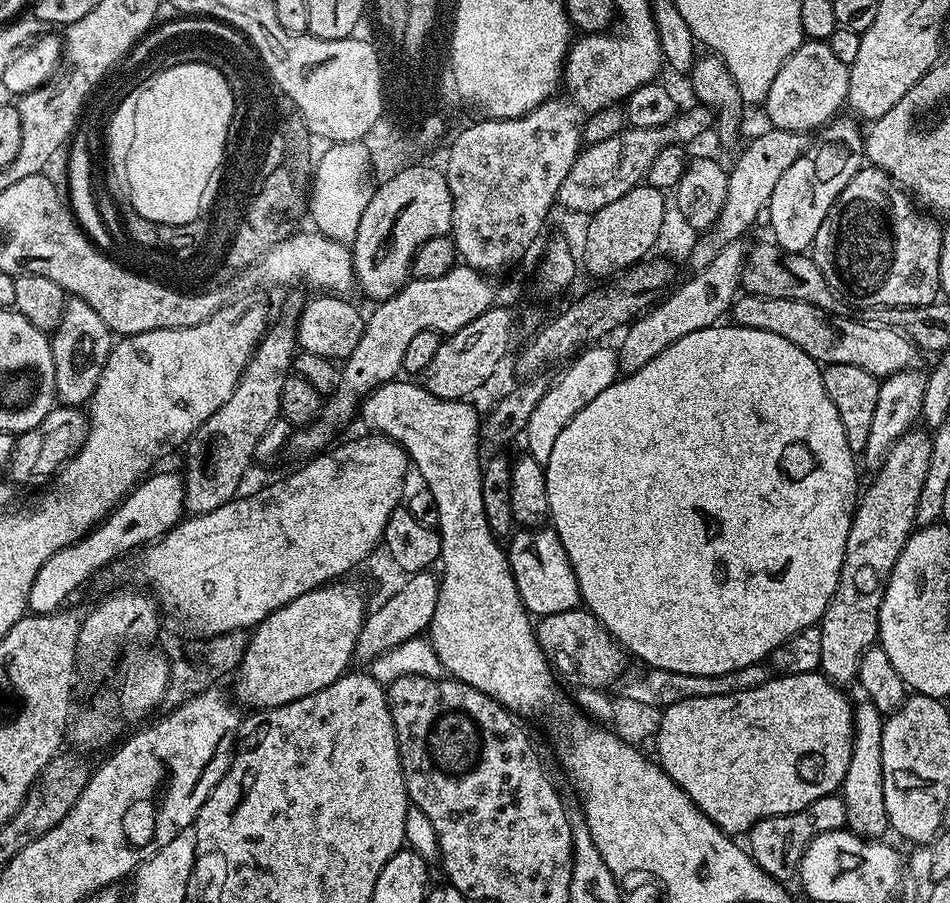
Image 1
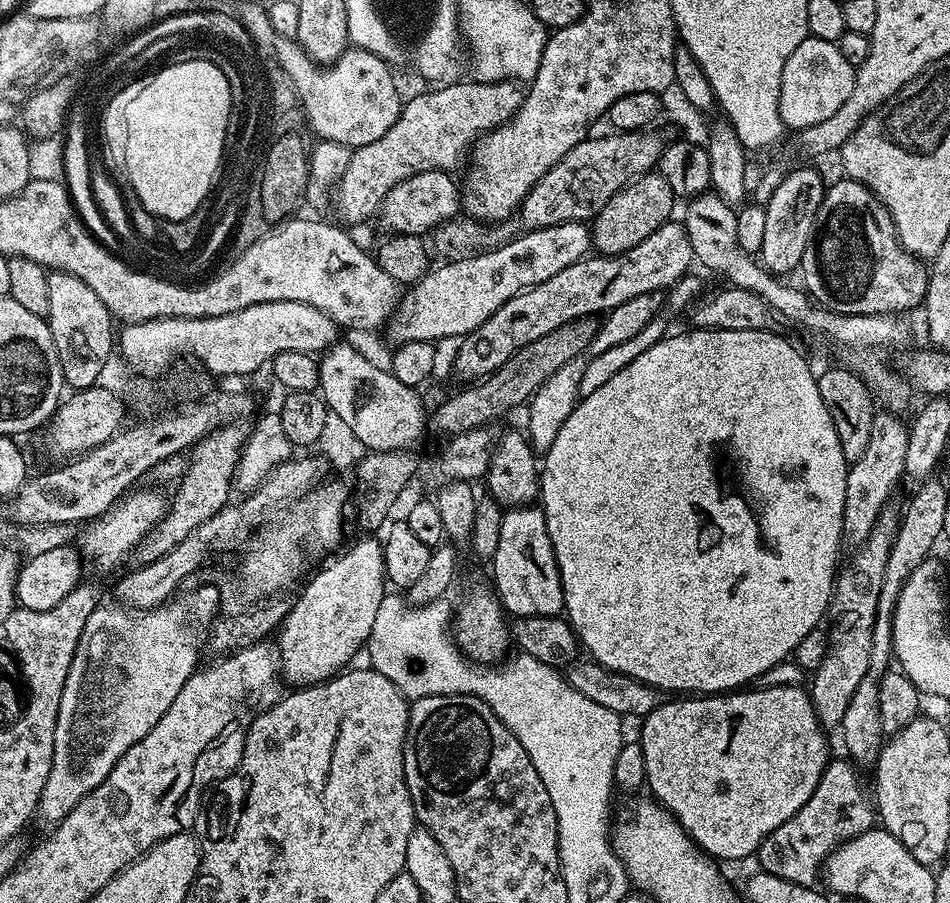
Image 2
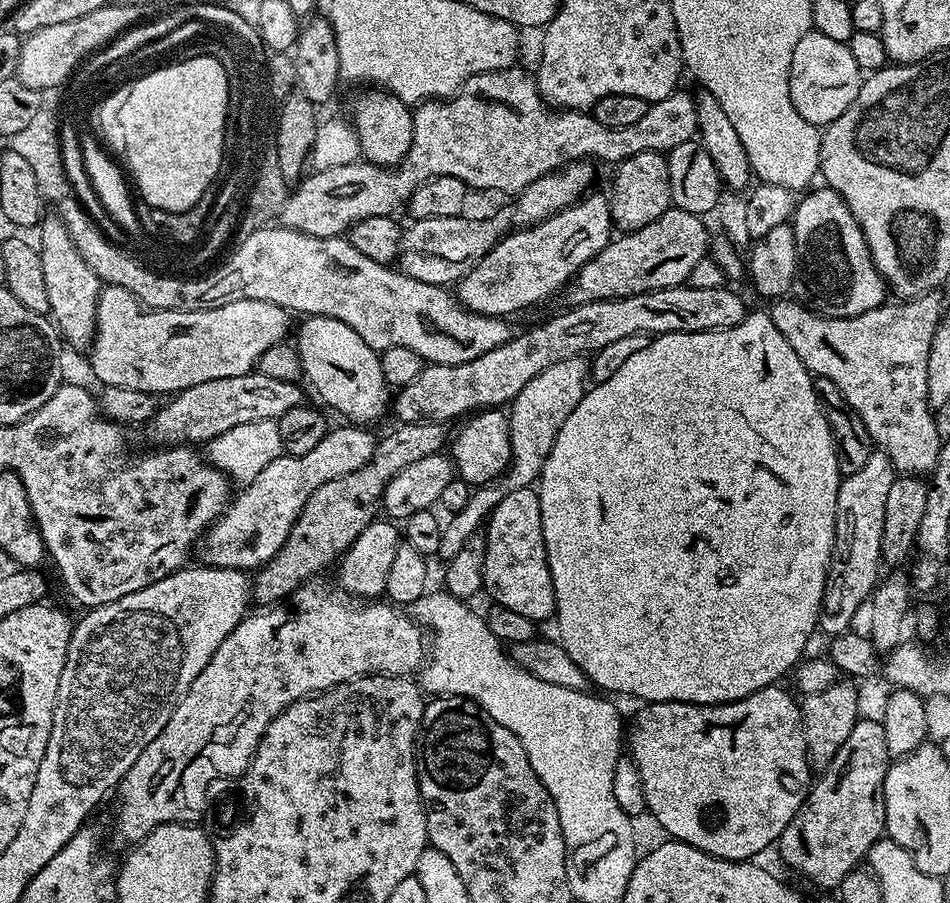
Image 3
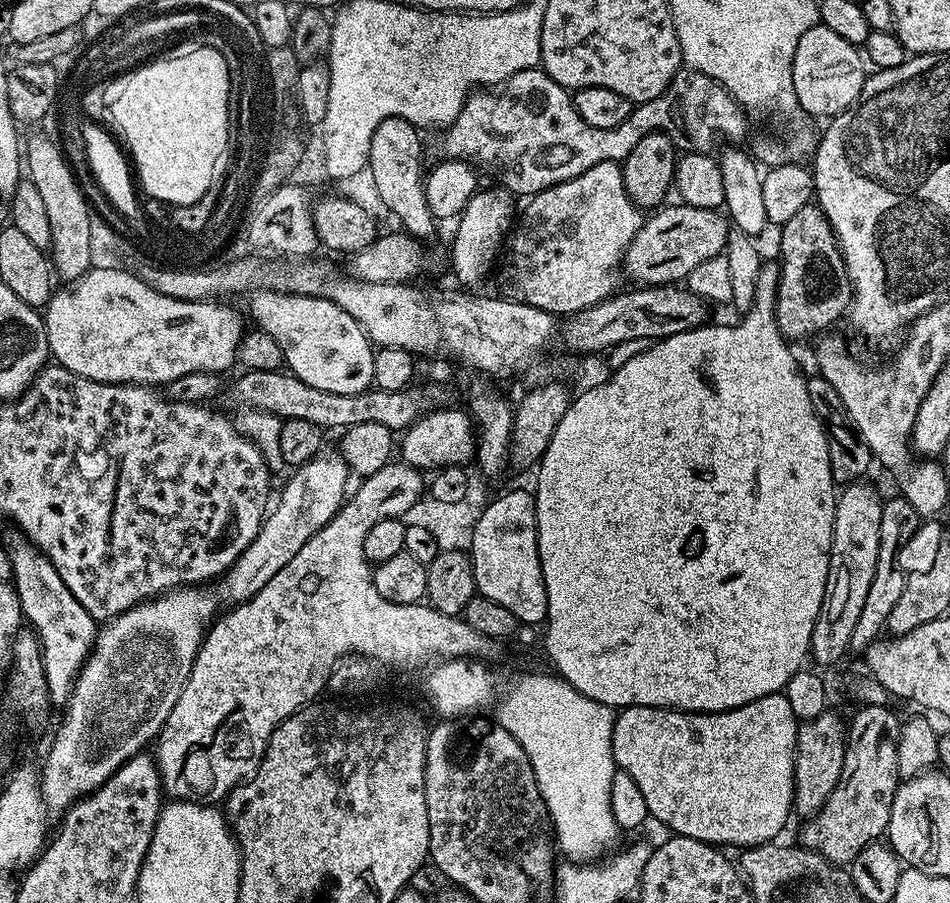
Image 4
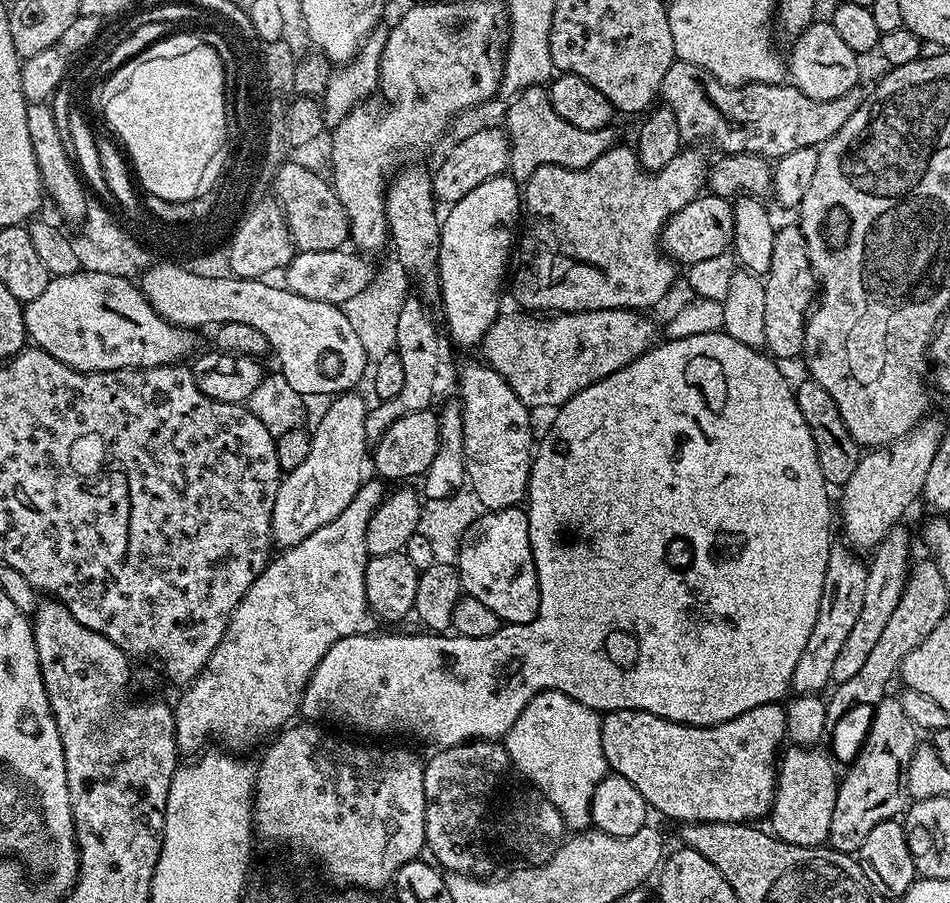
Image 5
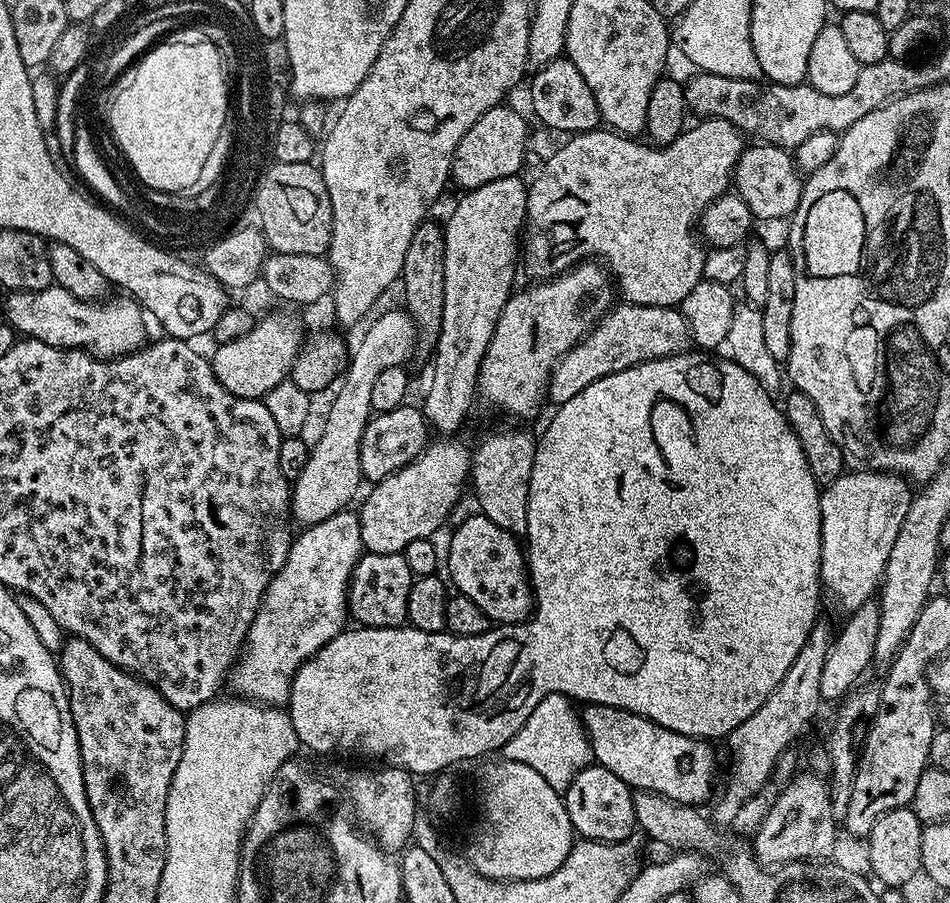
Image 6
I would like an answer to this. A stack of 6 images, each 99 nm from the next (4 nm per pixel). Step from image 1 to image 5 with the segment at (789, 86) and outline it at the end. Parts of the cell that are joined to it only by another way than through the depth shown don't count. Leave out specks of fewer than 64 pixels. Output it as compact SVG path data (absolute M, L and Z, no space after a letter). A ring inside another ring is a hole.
M813 22L795 37L792 48L792 57L786 60L786 72L790 82L806 98L818 98L829 100L830 98L842 98L850 89L857 87L860 81L860 64L858 53L846 46L845 40L834 31L830 22Z

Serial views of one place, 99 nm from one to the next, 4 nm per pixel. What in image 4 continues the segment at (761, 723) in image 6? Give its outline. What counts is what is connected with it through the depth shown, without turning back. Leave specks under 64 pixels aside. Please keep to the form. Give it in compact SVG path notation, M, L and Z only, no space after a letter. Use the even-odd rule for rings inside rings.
M868 482L847 485L836 497L828 581L826 582L824 601L820 607L820 613L814 622L814 634L812 635L810 649L810 656L813 661L816 659L820 664L836 664L844 655L849 655L854 625L858 622L858 617L862 615L862 605L866 602L870 582L874 582L874 570L878 566L878 537L880 530L882 530L882 496L879 496L868 485Z

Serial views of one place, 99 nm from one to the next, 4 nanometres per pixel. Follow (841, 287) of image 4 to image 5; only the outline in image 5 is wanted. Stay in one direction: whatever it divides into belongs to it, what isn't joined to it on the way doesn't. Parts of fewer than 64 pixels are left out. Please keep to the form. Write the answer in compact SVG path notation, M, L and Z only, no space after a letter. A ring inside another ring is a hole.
M795 223L776 228L770 268L763 282L766 290L764 348L777 361L785 362L795 356L797 359L804 350L804 323L818 299L818 281L808 257L804 235Z

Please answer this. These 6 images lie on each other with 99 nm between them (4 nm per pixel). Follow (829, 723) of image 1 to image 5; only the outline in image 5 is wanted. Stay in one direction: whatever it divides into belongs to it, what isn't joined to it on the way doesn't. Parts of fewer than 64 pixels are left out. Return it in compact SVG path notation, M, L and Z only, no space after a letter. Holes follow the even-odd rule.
M779 703L763 704L754 706L754 710L746 710L746 714L738 714L730 722L715 724L709 728L699 728L689 724L679 724L670 722L666 718L658 718L649 712L627 708L626 710L614 710L603 713L600 725L602 726L602 754L606 758L609 769L613 773L626 778L642 794L642 798L648 804L653 813L661 812L664 816L669 816L672 820L680 820L681 825L685 824L705 824L706 822L730 822L731 824L742 824L745 822L759 821L759 816L767 817L772 810L772 799L776 796L776 773L778 771L778 753L785 743L787 730L785 709Z

